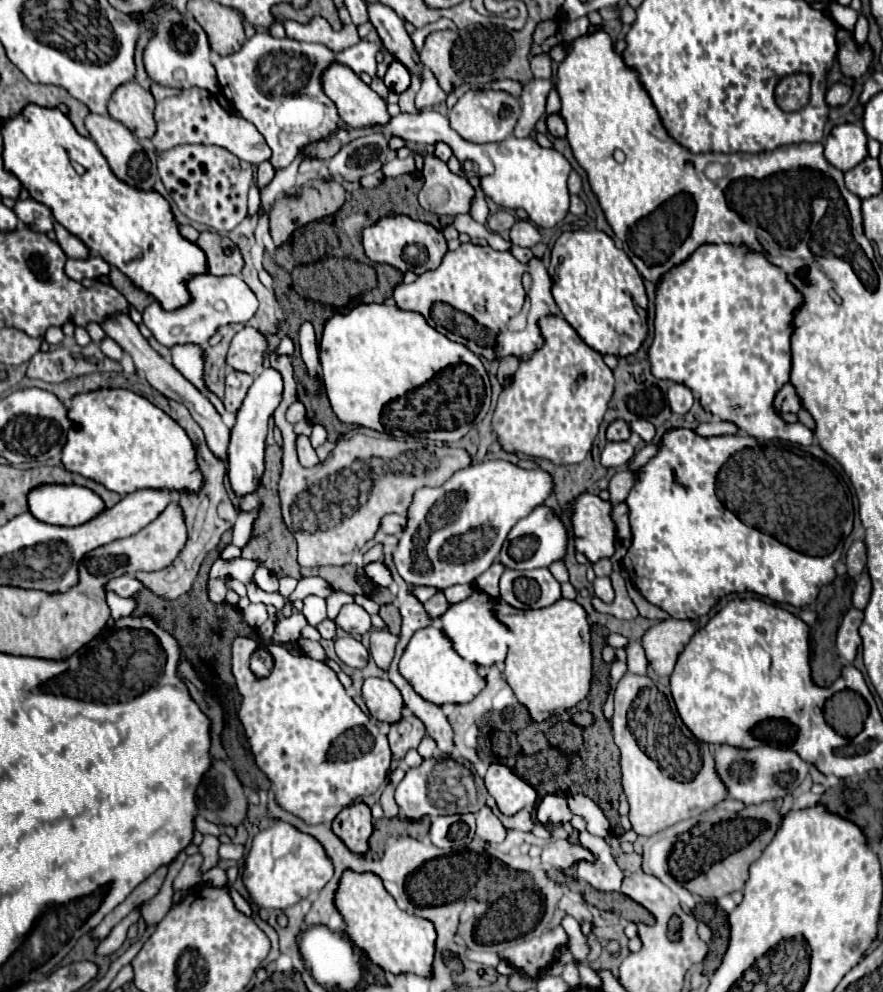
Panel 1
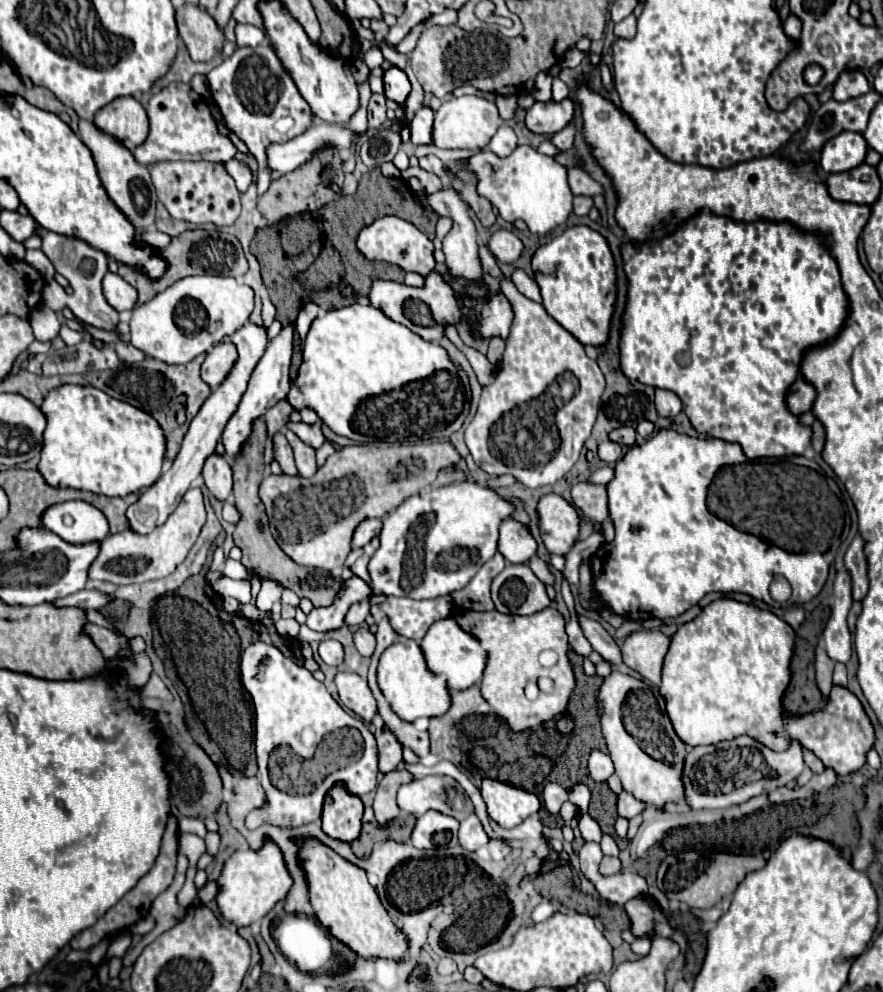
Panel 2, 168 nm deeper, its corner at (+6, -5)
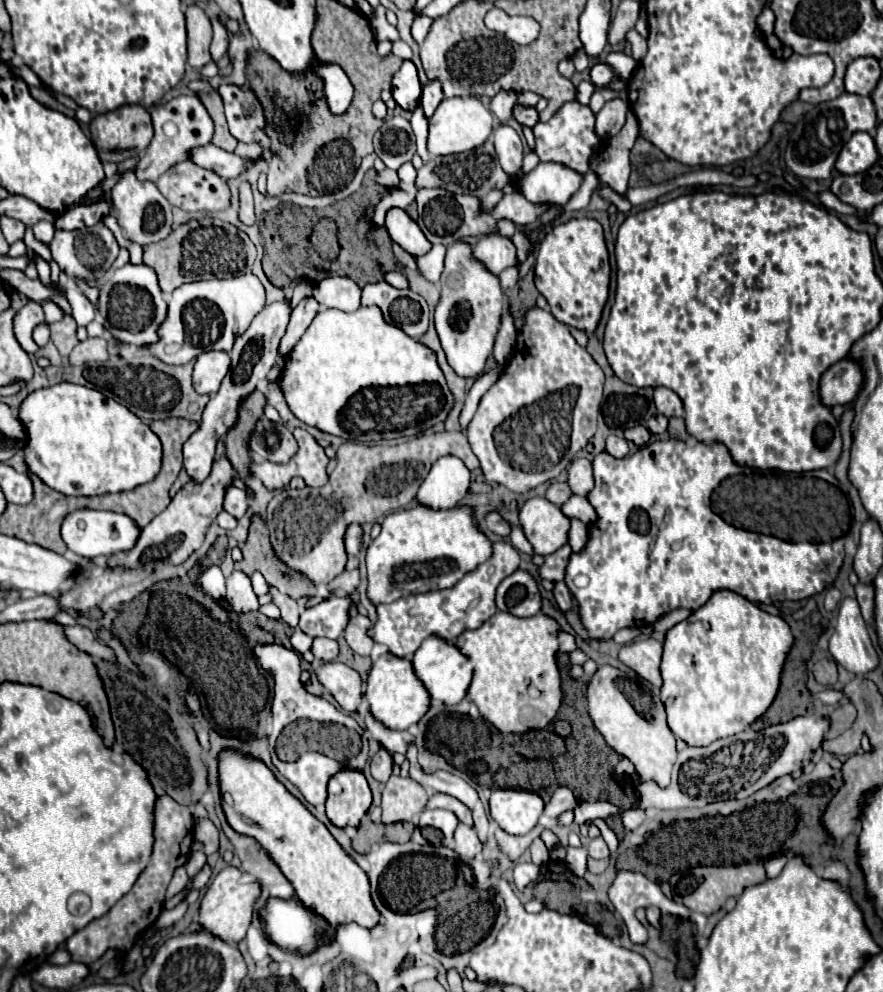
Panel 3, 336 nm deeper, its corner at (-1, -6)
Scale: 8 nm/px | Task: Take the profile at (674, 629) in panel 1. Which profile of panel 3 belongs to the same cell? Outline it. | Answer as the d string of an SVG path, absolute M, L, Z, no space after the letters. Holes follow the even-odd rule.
M646 637L634 643L628 643L618 653L618 659L626 667L634 669L642 679L650 681L654 687L662 685L660 657L662 657L662 643L654 637Z

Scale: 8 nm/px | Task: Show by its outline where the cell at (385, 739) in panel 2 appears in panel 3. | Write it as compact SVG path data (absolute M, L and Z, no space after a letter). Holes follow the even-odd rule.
M384 747L370 759L370 773L380 783L388 781L388 777L392 775L392 767L394 767L392 765L392 757Z

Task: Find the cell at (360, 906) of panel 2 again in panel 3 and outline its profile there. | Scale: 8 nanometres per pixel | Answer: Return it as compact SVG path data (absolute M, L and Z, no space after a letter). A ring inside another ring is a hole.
M226 747L218 753L218 777L228 825L236 833L252 837L264 847L266 855L294 885L304 907L322 915L334 927L350 921L362 927L374 927L378 923L380 913L370 897L368 875L338 845L326 825L276 779L264 761L246 751Z

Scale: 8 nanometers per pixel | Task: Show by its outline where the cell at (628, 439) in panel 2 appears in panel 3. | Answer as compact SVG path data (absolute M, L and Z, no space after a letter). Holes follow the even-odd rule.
M642 425L628 429L624 435L626 435L628 441L632 441L632 443L638 445L638 447L642 447L642 445L646 445L646 443L650 441L650 431L648 431L646 427L642 427Z

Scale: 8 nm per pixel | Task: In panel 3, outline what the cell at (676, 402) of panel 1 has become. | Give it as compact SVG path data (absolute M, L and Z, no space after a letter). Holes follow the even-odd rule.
M656 387L654 389L654 403L656 403L656 409L666 417L682 417L684 415L684 405L672 389Z

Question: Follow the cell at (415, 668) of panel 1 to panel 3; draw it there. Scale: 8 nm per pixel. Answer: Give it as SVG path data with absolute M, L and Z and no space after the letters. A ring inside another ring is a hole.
M380 655L370 669L364 701L370 707L370 713L376 721L386 725L388 729L408 729L410 725L418 723L424 711L430 707L428 691L424 691L424 685L412 675L412 661L410 659L396 659L394 655Z

